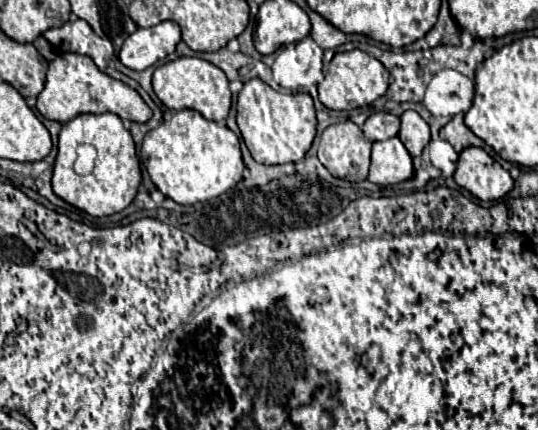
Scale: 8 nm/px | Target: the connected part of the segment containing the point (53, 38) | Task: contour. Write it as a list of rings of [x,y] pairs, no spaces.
[[[82,19],[68,21],[62,27],[48,29],[44,33],[44,37],[60,53],[72,51],[72,53],[80,53],[80,55],[92,57],[100,71],[104,71],[108,67],[108,61],[115,58],[113,44],[108,39],[98,37],[92,31],[92,27]]]

